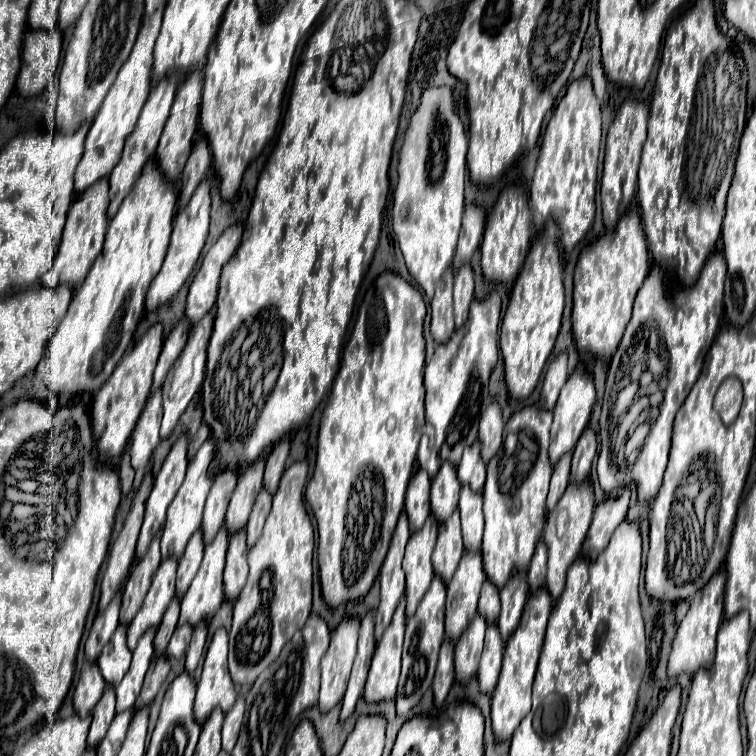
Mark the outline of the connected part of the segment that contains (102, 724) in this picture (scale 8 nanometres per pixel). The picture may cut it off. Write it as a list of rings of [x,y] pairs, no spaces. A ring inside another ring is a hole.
[[[108,686],[104,690],[104,696],[100,698],[100,702],[96,704],[96,708],[92,712],[92,726],[90,726],[90,734],[88,734],[90,748],[96,748],[104,740],[104,736],[112,724],[112,718],[116,714],[114,704],[116,704],[116,694],[114,694],[114,688]]]

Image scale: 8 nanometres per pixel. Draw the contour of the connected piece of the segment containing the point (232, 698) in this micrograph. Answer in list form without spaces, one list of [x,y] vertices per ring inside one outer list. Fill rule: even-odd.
[[[218,628],[204,660],[202,678],[198,682],[194,718],[204,724],[214,708],[228,712],[238,698],[236,684],[228,672],[228,632]]]

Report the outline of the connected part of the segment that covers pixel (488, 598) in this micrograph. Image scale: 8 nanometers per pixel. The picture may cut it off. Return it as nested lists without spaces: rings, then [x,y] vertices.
[[[486,580],[482,594],[480,594],[480,604],[478,604],[478,612],[488,620],[488,624],[494,624],[500,616],[500,596],[498,596],[498,588]]]

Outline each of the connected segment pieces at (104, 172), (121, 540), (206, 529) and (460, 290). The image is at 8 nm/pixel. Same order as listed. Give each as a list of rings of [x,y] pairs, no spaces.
[[[158,8],[152,14],[152,20],[148,20],[148,28],[140,28],[140,34],[138,34],[138,40],[132,48],[130,58],[120,68],[114,86],[110,88],[108,96],[104,98],[102,108],[96,114],[96,118],[94,118],[90,130],[88,130],[84,156],[82,156],[82,160],[76,168],[76,182],[74,182],[76,196],[80,196],[88,186],[98,182],[100,178],[108,176],[112,172],[112,168],[118,164],[120,156],[122,156],[124,140],[132,132],[132,128],[136,126],[138,114],[140,114],[140,110],[142,110],[142,106],[148,98],[148,92],[150,92],[150,70],[152,70],[152,62],[154,62],[152,52],[154,52],[154,42],[156,42],[158,32],[160,32],[162,12],[164,12],[164,8]]]
[[[148,470],[148,476],[144,476],[144,484],[140,486],[140,492],[134,498],[132,510],[126,516],[124,528],[118,536],[118,540],[112,544],[110,558],[102,576],[102,594],[100,594],[100,612],[112,602],[112,598],[120,592],[120,588],[126,584],[130,576],[130,568],[134,562],[134,550],[136,550],[136,540],[140,534],[140,526],[144,520],[144,502],[146,496],[152,490],[152,474]]]
[[[226,470],[214,478],[214,484],[204,508],[204,522],[202,522],[204,544],[210,544],[218,534],[218,530],[222,528],[234,486],[236,486],[236,472],[232,470]]]
[[[466,264],[466,268],[460,268],[460,272],[456,272],[454,278],[454,318],[456,318],[456,328],[462,328],[466,318],[468,318],[468,310],[474,298],[474,274],[470,264]]]

